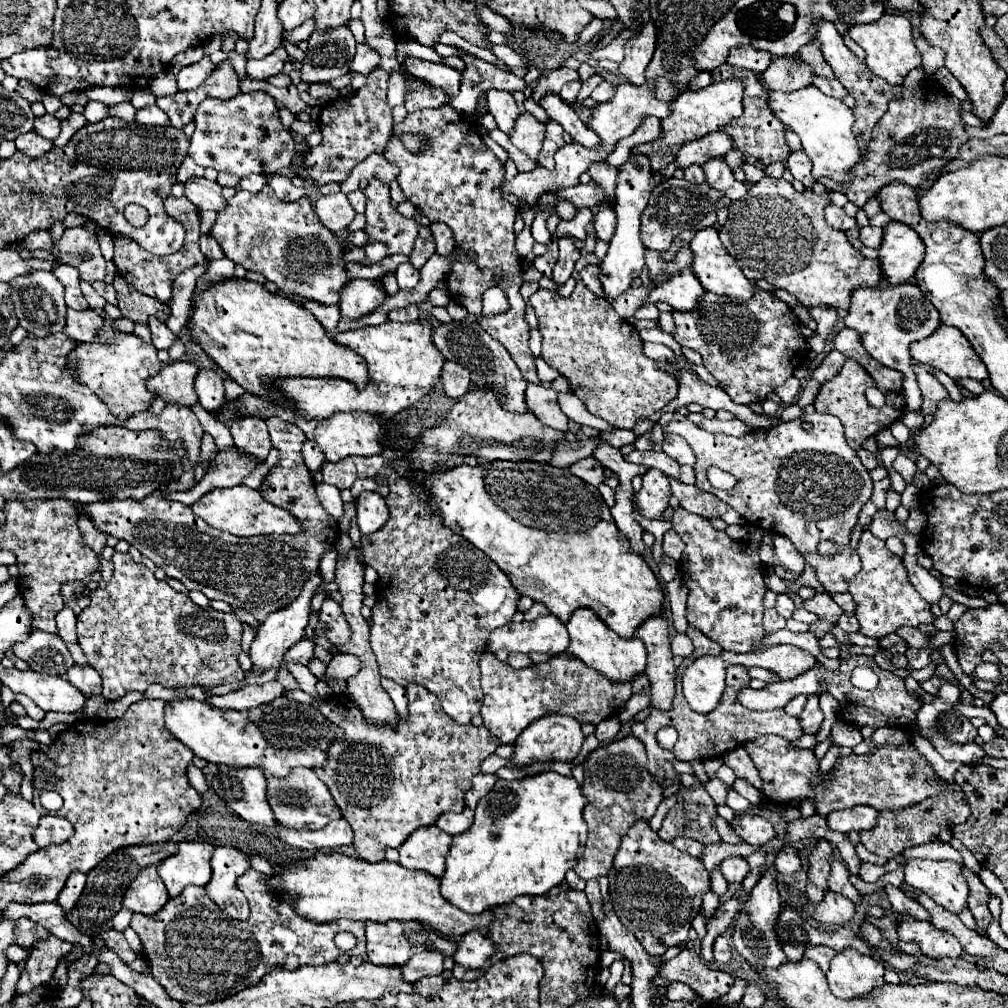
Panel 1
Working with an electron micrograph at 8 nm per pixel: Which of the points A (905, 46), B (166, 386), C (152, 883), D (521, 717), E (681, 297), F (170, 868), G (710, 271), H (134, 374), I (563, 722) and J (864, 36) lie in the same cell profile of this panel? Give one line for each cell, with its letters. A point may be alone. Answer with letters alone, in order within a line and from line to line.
A J
B
C
D
E
F
G
H
I

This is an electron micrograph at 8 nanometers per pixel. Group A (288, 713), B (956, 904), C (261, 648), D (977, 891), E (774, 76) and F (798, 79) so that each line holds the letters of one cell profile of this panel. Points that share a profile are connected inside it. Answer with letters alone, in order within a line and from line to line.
A
B
C
D
E F

